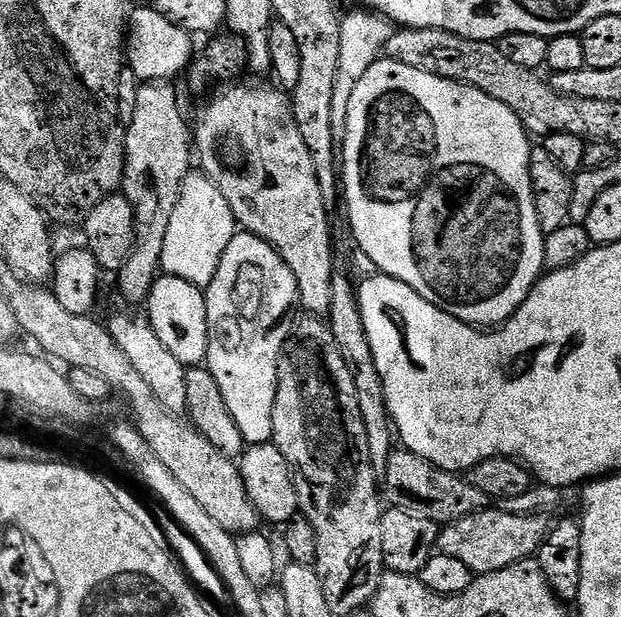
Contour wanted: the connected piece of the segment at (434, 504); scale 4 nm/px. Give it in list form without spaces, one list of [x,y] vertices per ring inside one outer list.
[[[404,448],[392,451],[383,471],[383,494],[389,506],[397,506],[412,514],[423,516],[438,524],[458,522],[467,516],[490,509],[491,499],[487,492],[475,488],[464,477],[452,470],[444,470]]]

